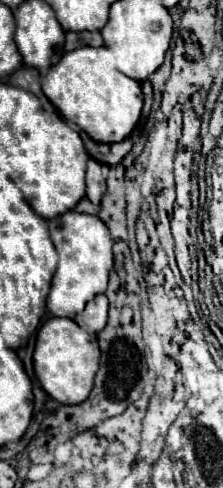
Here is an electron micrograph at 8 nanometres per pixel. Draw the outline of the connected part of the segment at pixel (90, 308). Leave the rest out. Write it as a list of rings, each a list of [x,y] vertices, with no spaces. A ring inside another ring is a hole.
[[[98,295],[90,303],[86,303],[82,319],[84,319],[90,333],[102,331],[108,321],[108,299],[104,295]]]

